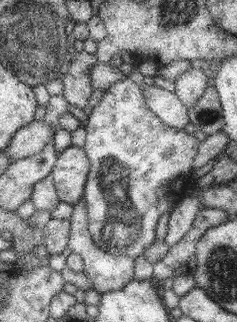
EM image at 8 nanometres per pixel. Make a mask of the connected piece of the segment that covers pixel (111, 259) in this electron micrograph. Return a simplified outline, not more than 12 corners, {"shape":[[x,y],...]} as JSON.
{"shape":[[87,203],[73,205],[68,247],[100,293],[134,278],[135,259],[92,241]]}

